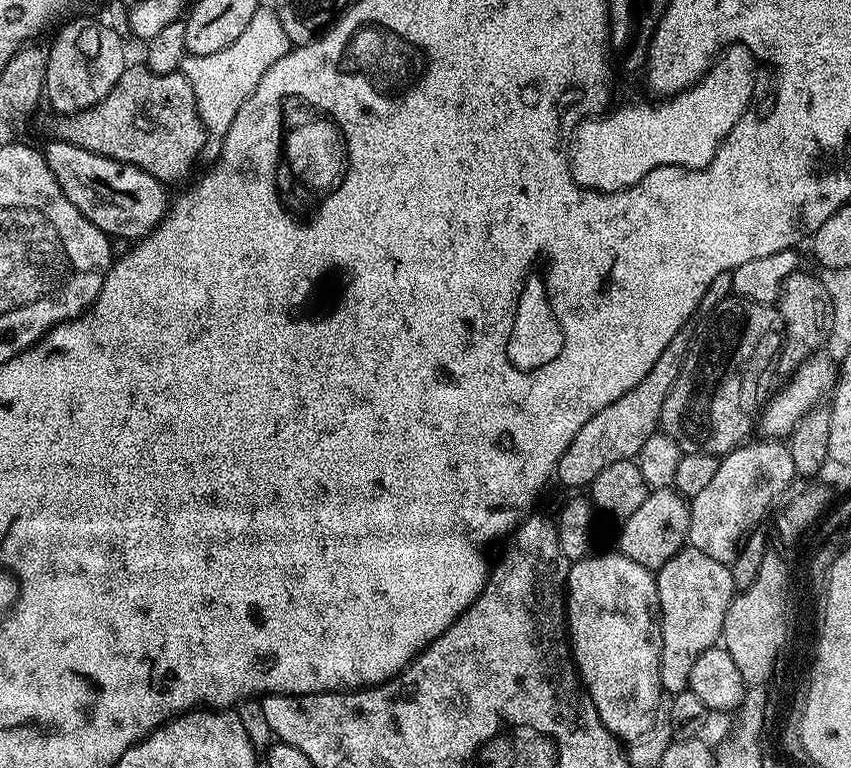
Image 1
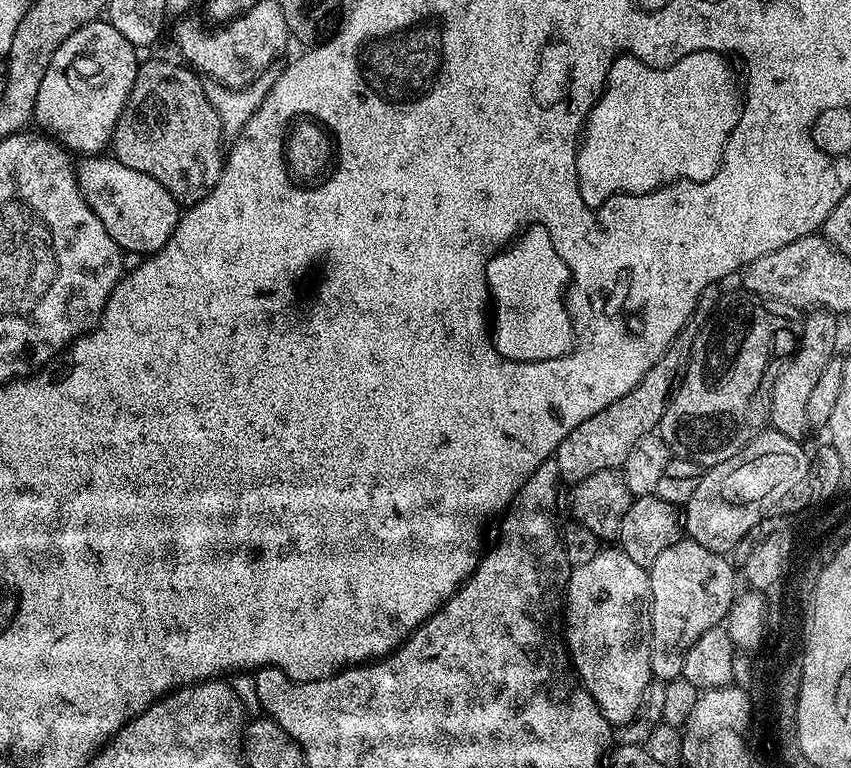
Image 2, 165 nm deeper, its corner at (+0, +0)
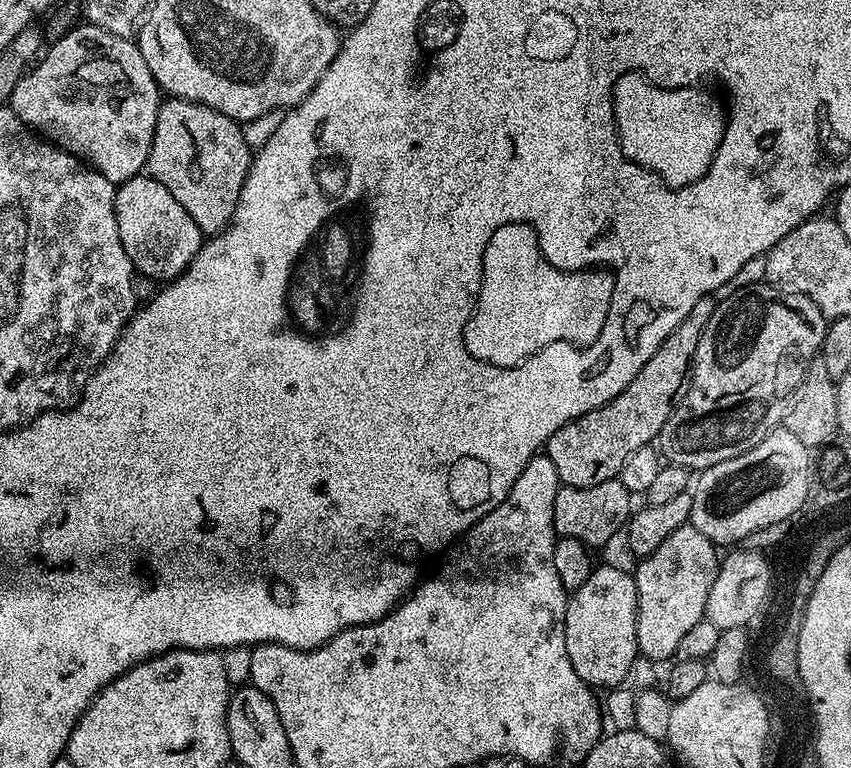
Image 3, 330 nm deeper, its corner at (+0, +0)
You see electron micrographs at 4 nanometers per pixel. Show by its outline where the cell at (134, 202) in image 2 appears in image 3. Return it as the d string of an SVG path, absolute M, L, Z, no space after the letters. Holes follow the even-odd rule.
M141 174L119 185L116 190L114 214L118 222L118 238L122 238L122 250L126 250L133 269L139 275L141 272L152 280L171 282L187 270L194 254L198 254L202 243L200 227L196 225L194 218L190 218L190 214L186 214L186 210L182 210L174 194L170 194L170 190L166 190L166 186L162 186L162 182L158 182L153 176Z

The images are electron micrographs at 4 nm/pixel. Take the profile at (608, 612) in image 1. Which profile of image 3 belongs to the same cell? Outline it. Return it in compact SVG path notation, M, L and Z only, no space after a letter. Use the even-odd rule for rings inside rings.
M612 564L593 567L590 578L568 597L566 650L574 670L593 689L611 690L623 685L638 661L636 633L636 578Z

